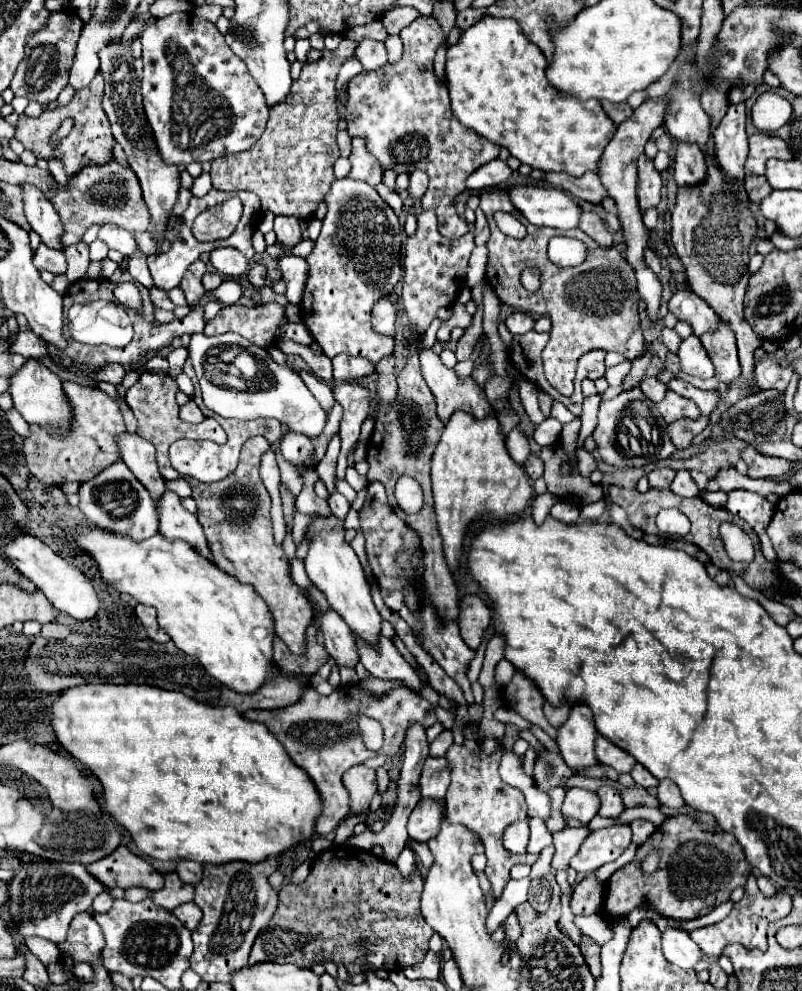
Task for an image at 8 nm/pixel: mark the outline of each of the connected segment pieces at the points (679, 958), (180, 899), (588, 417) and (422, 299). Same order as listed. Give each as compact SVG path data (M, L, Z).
M668 928L662 932L662 952L670 964L684 970L694 968L702 956L698 944L690 940L690 934L678 928Z
M174 872L164 874L164 886L152 892L154 904L158 904L164 910L174 910L180 904L190 902L192 898L194 898L194 886L182 882Z
M588 396L584 398L584 406L582 406L582 428L580 428L580 434L578 434L577 450L583 447L584 440L592 434L592 430L596 428L596 412L598 412L598 404L600 404L600 396Z
M424 210L418 216L418 230L414 236L406 240L404 280L402 280L402 302L410 326L414 330L426 332L430 322L438 316L438 310L448 308L456 302L458 292L466 278L466 266L472 250L474 250L472 234L464 234L458 240L450 240L438 232L434 210Z

